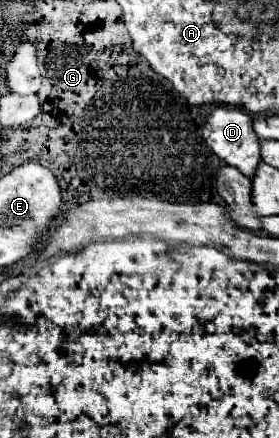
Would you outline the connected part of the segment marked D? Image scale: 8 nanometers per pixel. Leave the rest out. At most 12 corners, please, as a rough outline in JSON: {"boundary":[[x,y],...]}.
{"boundary":[[217,107],[203,137],[249,179],[261,161],[253,119]]}

